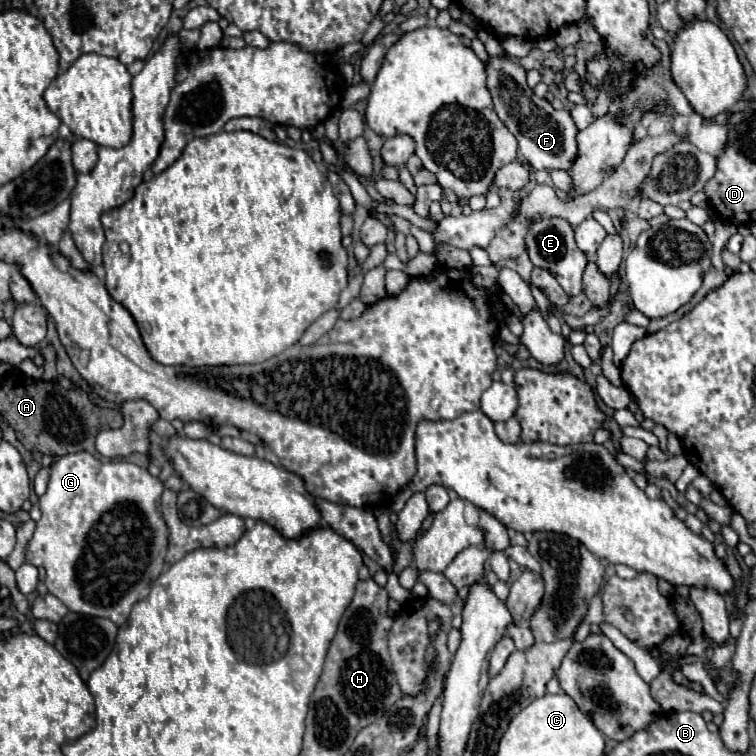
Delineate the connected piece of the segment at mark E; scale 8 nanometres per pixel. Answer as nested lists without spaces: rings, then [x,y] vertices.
[[[564,218],[532,220],[526,236],[526,252],[530,256],[530,262],[538,268],[546,268],[568,296],[578,296],[582,292],[582,274],[588,264],[588,256],[584,256],[584,252],[576,248],[574,228]]]

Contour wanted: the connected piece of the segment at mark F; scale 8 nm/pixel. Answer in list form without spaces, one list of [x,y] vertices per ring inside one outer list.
[[[490,56],[486,62],[486,84],[492,94],[494,110],[502,124],[516,136],[518,154],[534,170],[570,170],[576,160],[576,124],[566,110],[554,110],[544,98],[538,98],[526,84],[526,70],[508,56]]]

